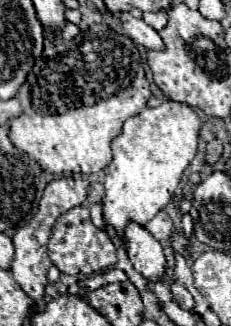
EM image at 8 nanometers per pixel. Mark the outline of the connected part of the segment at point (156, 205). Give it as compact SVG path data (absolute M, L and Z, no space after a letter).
M172 100L162 102L158 108L144 108L124 122L120 136L112 140L114 160L106 168L106 224L112 224L116 232L122 232L130 220L144 226L172 200L186 166L196 156L200 128L202 120L196 110Z

